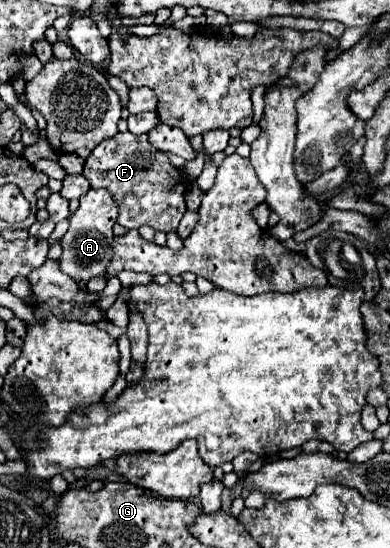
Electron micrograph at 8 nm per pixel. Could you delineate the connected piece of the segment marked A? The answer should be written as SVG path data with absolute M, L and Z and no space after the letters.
M90 189L80 197L78 211L70 217L70 229L62 237L64 253L60 257L60 269L66 271L72 279L82 279L84 283L94 275L106 273L106 265L110 263L110 241L114 239L112 227L118 219L118 205L114 203L110 191L106 189Z

